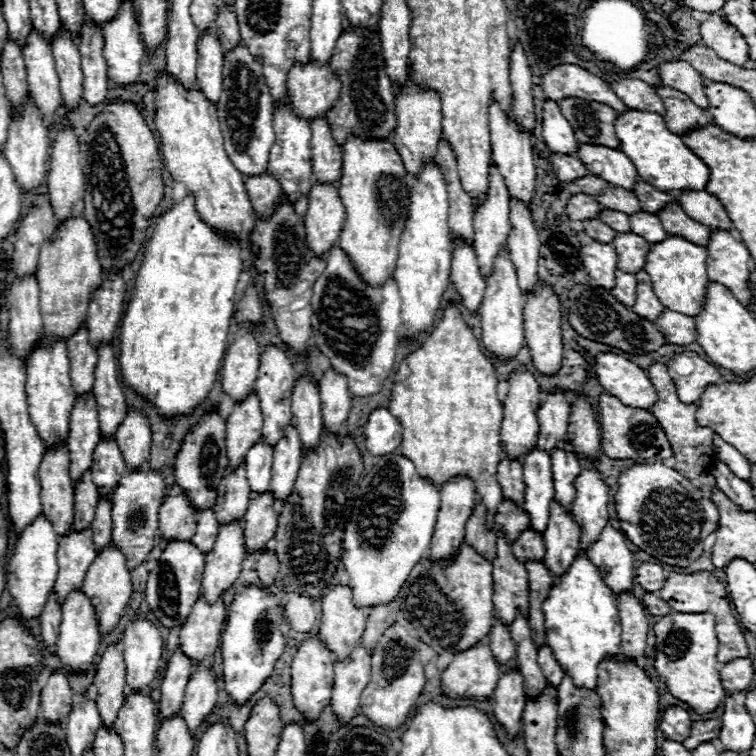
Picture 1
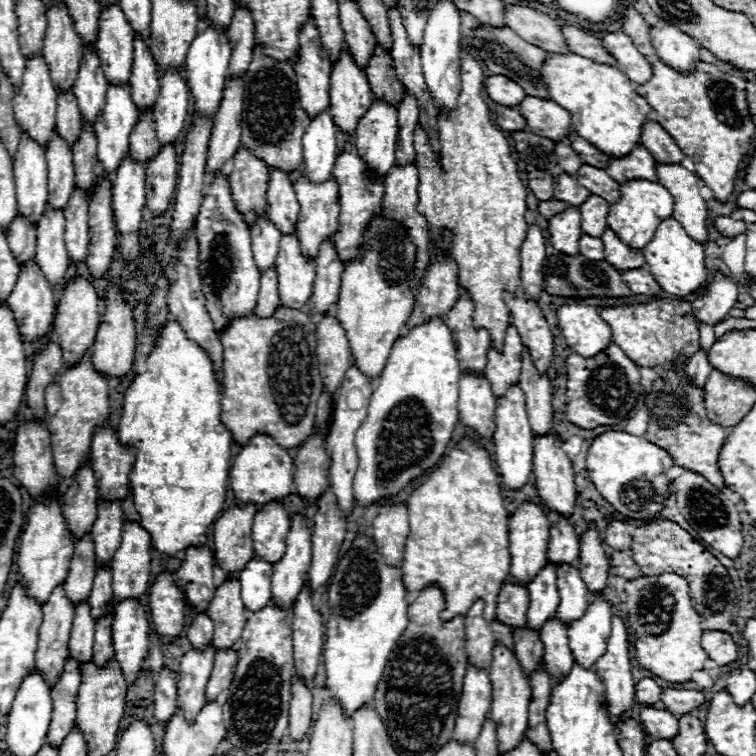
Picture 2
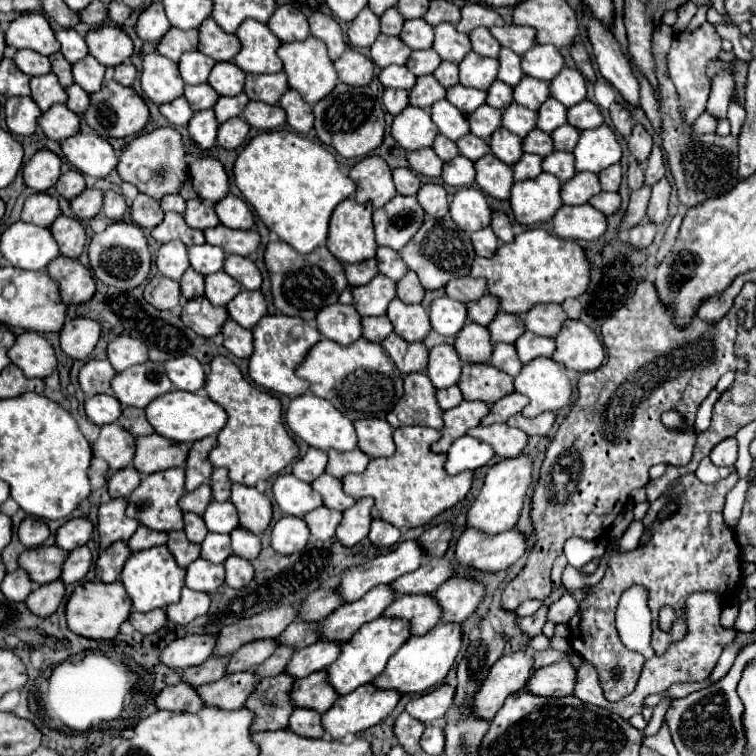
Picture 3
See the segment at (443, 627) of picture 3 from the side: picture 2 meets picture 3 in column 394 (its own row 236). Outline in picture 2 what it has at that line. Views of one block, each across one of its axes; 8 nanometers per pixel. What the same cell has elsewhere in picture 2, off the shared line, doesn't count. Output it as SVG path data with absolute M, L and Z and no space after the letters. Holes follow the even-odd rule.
M674 218L664 220L656 236L652 236L652 240L644 246L644 260L646 260L646 270L652 272L660 288L672 296L684 298L688 294L694 294L698 288L706 286L708 272L704 266L704 248L694 238L690 238L680 226L680 222L676 222Z

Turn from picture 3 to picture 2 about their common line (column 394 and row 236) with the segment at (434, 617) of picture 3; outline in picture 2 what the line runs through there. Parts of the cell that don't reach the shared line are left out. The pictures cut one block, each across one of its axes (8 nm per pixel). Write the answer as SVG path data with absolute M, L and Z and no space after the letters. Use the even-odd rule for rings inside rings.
M610 228L604 230L604 234L600 236L602 244L604 244L604 254L606 254L606 260L618 268L618 270L628 270L628 268L642 268L646 262L644 262L644 256L638 248L628 248L628 244L624 244L616 232L612 232Z

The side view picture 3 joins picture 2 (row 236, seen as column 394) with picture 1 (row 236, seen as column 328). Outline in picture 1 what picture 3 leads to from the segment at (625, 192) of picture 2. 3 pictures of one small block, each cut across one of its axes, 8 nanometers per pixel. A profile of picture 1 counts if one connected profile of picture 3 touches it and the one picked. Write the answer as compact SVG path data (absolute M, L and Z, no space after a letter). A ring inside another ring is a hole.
M668 234L662 242L652 244L646 256L644 270L650 274L652 288L660 302L674 312L684 312L686 316L696 316L706 300L706 248L688 242L682 236Z

